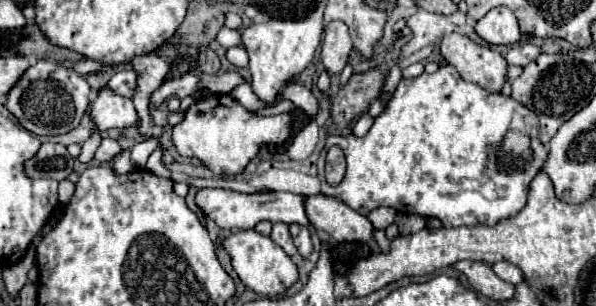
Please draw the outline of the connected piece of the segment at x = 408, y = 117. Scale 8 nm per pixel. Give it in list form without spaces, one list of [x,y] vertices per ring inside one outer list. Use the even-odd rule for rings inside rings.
[[[441,66],[435,74],[421,74],[411,80],[401,80],[393,98],[389,100],[385,112],[375,118],[375,124],[365,136],[327,136],[327,144],[321,150],[321,156],[317,160],[317,170],[319,170],[319,180],[321,180],[321,192],[325,196],[335,196],[343,202],[347,202],[353,210],[359,214],[367,216],[371,210],[379,206],[389,206],[395,208],[401,214],[421,214],[423,218],[439,218],[445,228],[457,228],[457,226],[475,226],[475,224],[495,224],[497,220],[511,218],[515,216],[527,202],[527,192],[531,180],[537,176],[537,172],[543,170],[545,158],[547,158],[547,146],[539,142],[535,126],[525,118],[527,124],[527,134],[531,136],[531,148],[533,148],[533,160],[527,160],[521,164],[521,168],[515,170],[515,180],[509,170],[501,172],[501,178],[487,178],[485,176],[485,140],[487,148],[491,144],[501,144],[505,132],[509,130],[513,112],[487,112],[487,122],[485,122],[485,96],[503,96],[503,94],[493,94],[487,92],[485,88],[467,82],[459,76],[459,72],[453,66]],[[329,146],[341,146],[347,158],[347,172],[345,178],[339,186],[331,188],[325,182],[323,176],[323,166],[325,166],[325,154]],[[511,180],[515,182],[515,190],[509,192]],[[493,182],[495,190],[499,192],[497,196],[469,196],[469,186],[477,188],[479,184]]]

